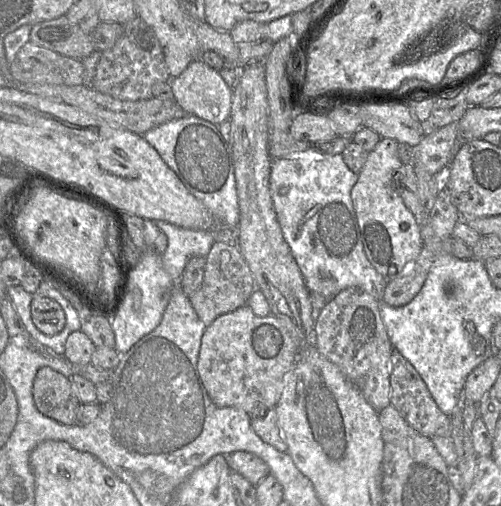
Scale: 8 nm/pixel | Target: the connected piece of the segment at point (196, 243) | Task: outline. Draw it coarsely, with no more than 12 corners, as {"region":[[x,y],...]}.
{"region":[[144,219],[149,247],[160,229],[168,239],[166,272],[179,281],[192,257],[206,257],[213,232]]}

